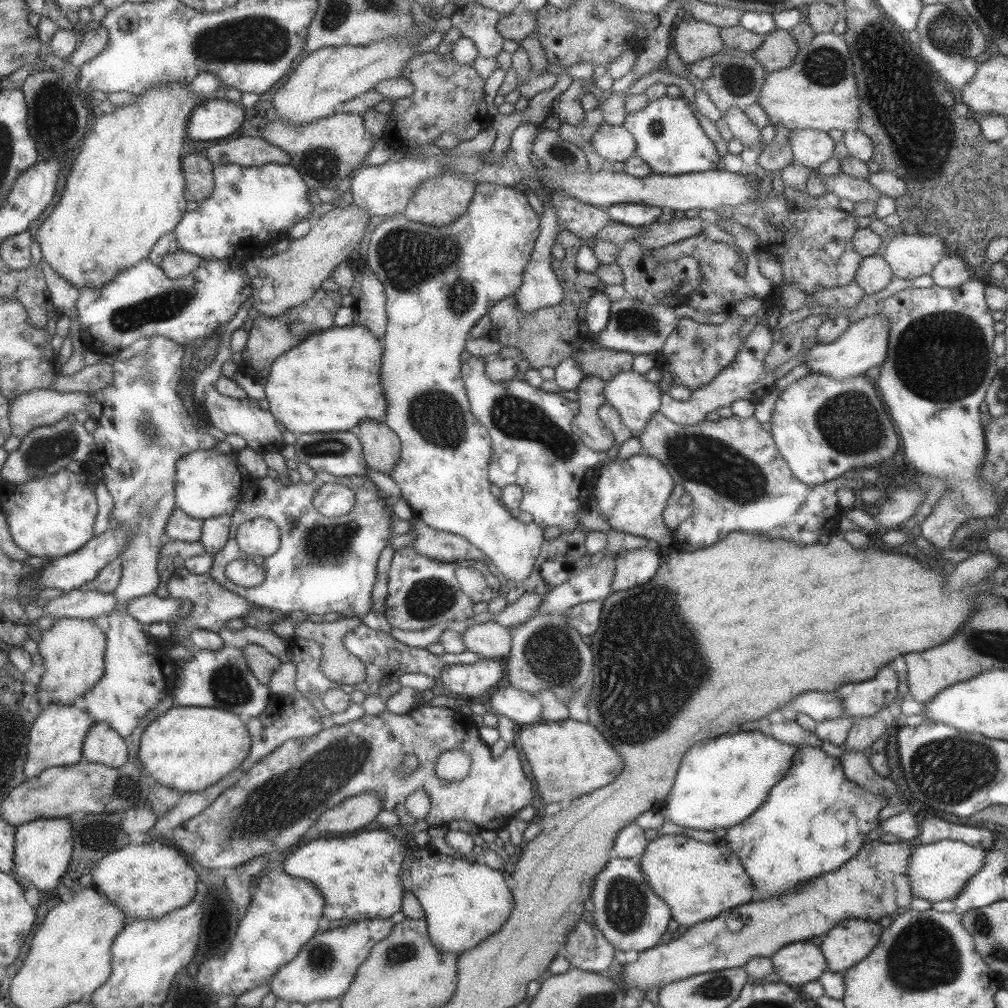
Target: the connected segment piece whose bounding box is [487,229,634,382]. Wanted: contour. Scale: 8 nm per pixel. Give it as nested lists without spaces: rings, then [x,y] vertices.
[[[561,229],[556,234],[554,244],[561,246],[565,253],[561,260],[550,258],[551,270],[555,273],[563,291],[561,302],[527,313],[511,305],[510,298],[501,298],[488,310],[490,328],[487,336],[502,346],[517,348],[521,352],[520,359],[525,360],[531,369],[538,370],[543,366],[555,367],[561,360],[573,358],[579,364],[584,376],[597,376],[606,382],[613,375],[631,369],[634,354],[593,345],[594,336],[585,324],[585,306],[593,294],[609,291],[608,287],[597,276],[593,276],[593,273],[581,271],[575,266],[575,254],[583,244],[586,244],[584,240]]]

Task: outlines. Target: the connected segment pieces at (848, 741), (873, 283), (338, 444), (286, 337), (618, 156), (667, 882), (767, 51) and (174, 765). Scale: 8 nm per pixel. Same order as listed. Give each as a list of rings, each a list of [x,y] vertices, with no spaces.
[[[879,716],[857,717],[854,724],[841,745],[842,750],[863,751],[871,746],[871,743],[882,737],[887,732],[884,720]]]
[[[871,255],[862,258],[853,281],[865,294],[873,294],[885,288],[893,277],[891,267],[883,257]]]
[[[355,431],[296,434],[295,437],[293,448],[297,462],[307,464],[315,472],[323,470],[337,478],[351,475],[365,477],[368,466],[363,458],[361,443]]]
[[[319,288],[307,302],[293,306],[293,308],[287,308],[279,316],[265,318],[261,314],[257,315],[246,325],[248,333],[246,344],[237,355],[236,360],[243,361],[243,366],[251,368],[249,374],[257,382],[260,378],[261,380],[267,379],[271,363],[277,356],[281,356],[283,352],[287,352],[287,349],[291,349],[293,346],[297,346],[299,342],[303,342],[311,334],[334,326],[333,319],[335,312],[341,306],[341,297],[337,291],[326,291]]]
[[[602,122],[593,136],[592,152],[605,160],[605,166],[621,162],[634,155],[636,148],[633,136],[622,126],[610,126]]]
[[[658,834],[636,860],[653,893],[669,905],[678,926],[691,927],[753,898],[753,883],[738,856],[719,841],[707,844],[687,836]]]
[[[776,28],[767,33],[765,40],[749,53],[769,73],[791,66],[800,47],[789,31]]]
[[[171,706],[153,720],[140,734],[137,758],[141,759],[144,771],[164,787],[179,790],[179,793],[197,792],[215,784],[227,773],[234,771],[249,754],[251,735],[244,719],[238,714],[216,708],[200,706]]]

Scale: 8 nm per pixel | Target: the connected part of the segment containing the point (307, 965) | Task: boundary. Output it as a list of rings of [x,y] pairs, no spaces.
[[[389,918],[361,919],[342,927],[335,927],[313,934],[295,954],[291,962],[277,969],[269,980],[269,991],[276,999],[287,1002],[300,1002],[303,1006],[316,1001],[341,997],[355,978],[357,966],[365,960],[371,947],[391,932],[394,922]]]

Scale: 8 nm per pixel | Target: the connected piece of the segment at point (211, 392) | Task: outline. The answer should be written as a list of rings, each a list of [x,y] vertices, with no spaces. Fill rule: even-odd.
[[[211,385],[204,390],[202,404],[204,411],[208,414],[209,425],[221,430],[224,434],[237,434],[245,439],[246,447],[263,455],[267,450],[275,451],[283,443],[281,433],[275,424],[275,418],[268,411],[261,409],[257,401],[252,399],[232,399],[221,395]]]

